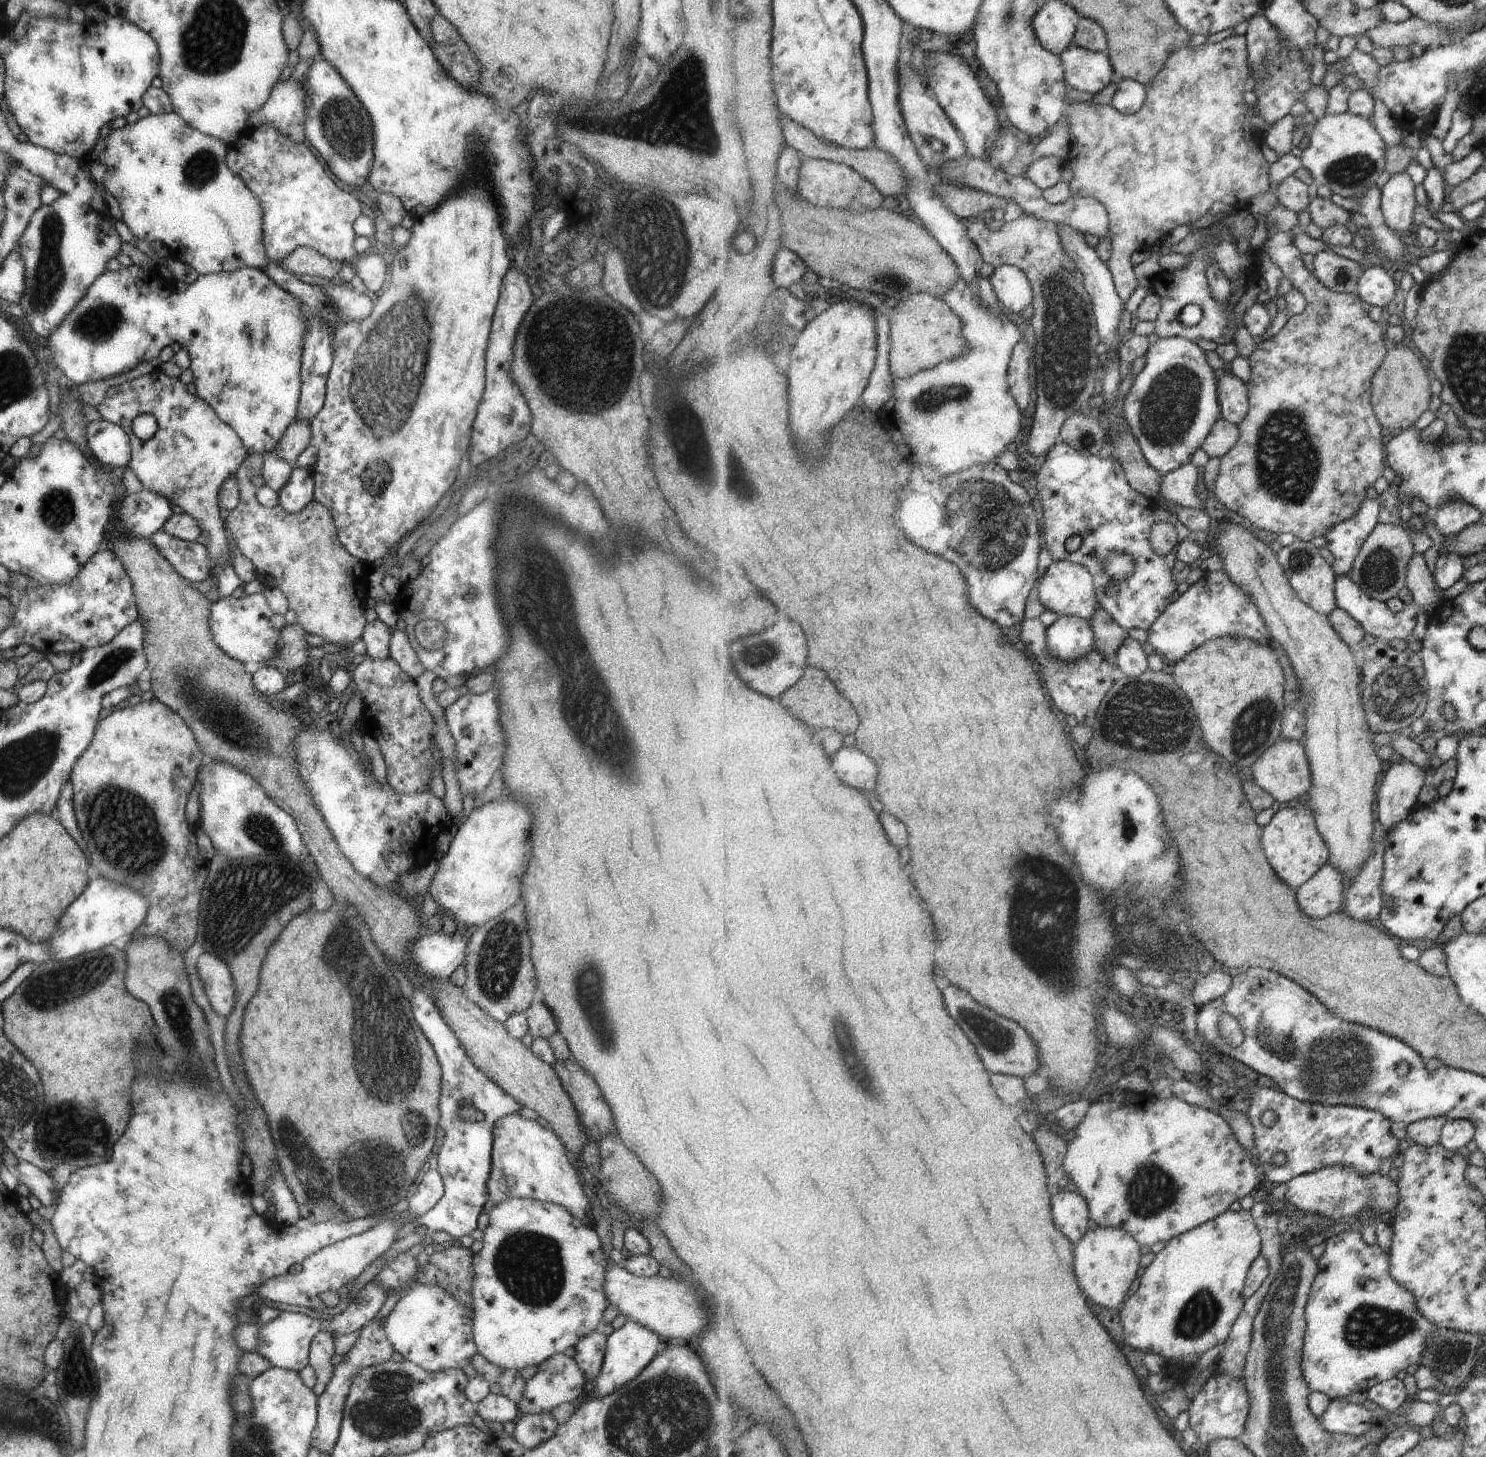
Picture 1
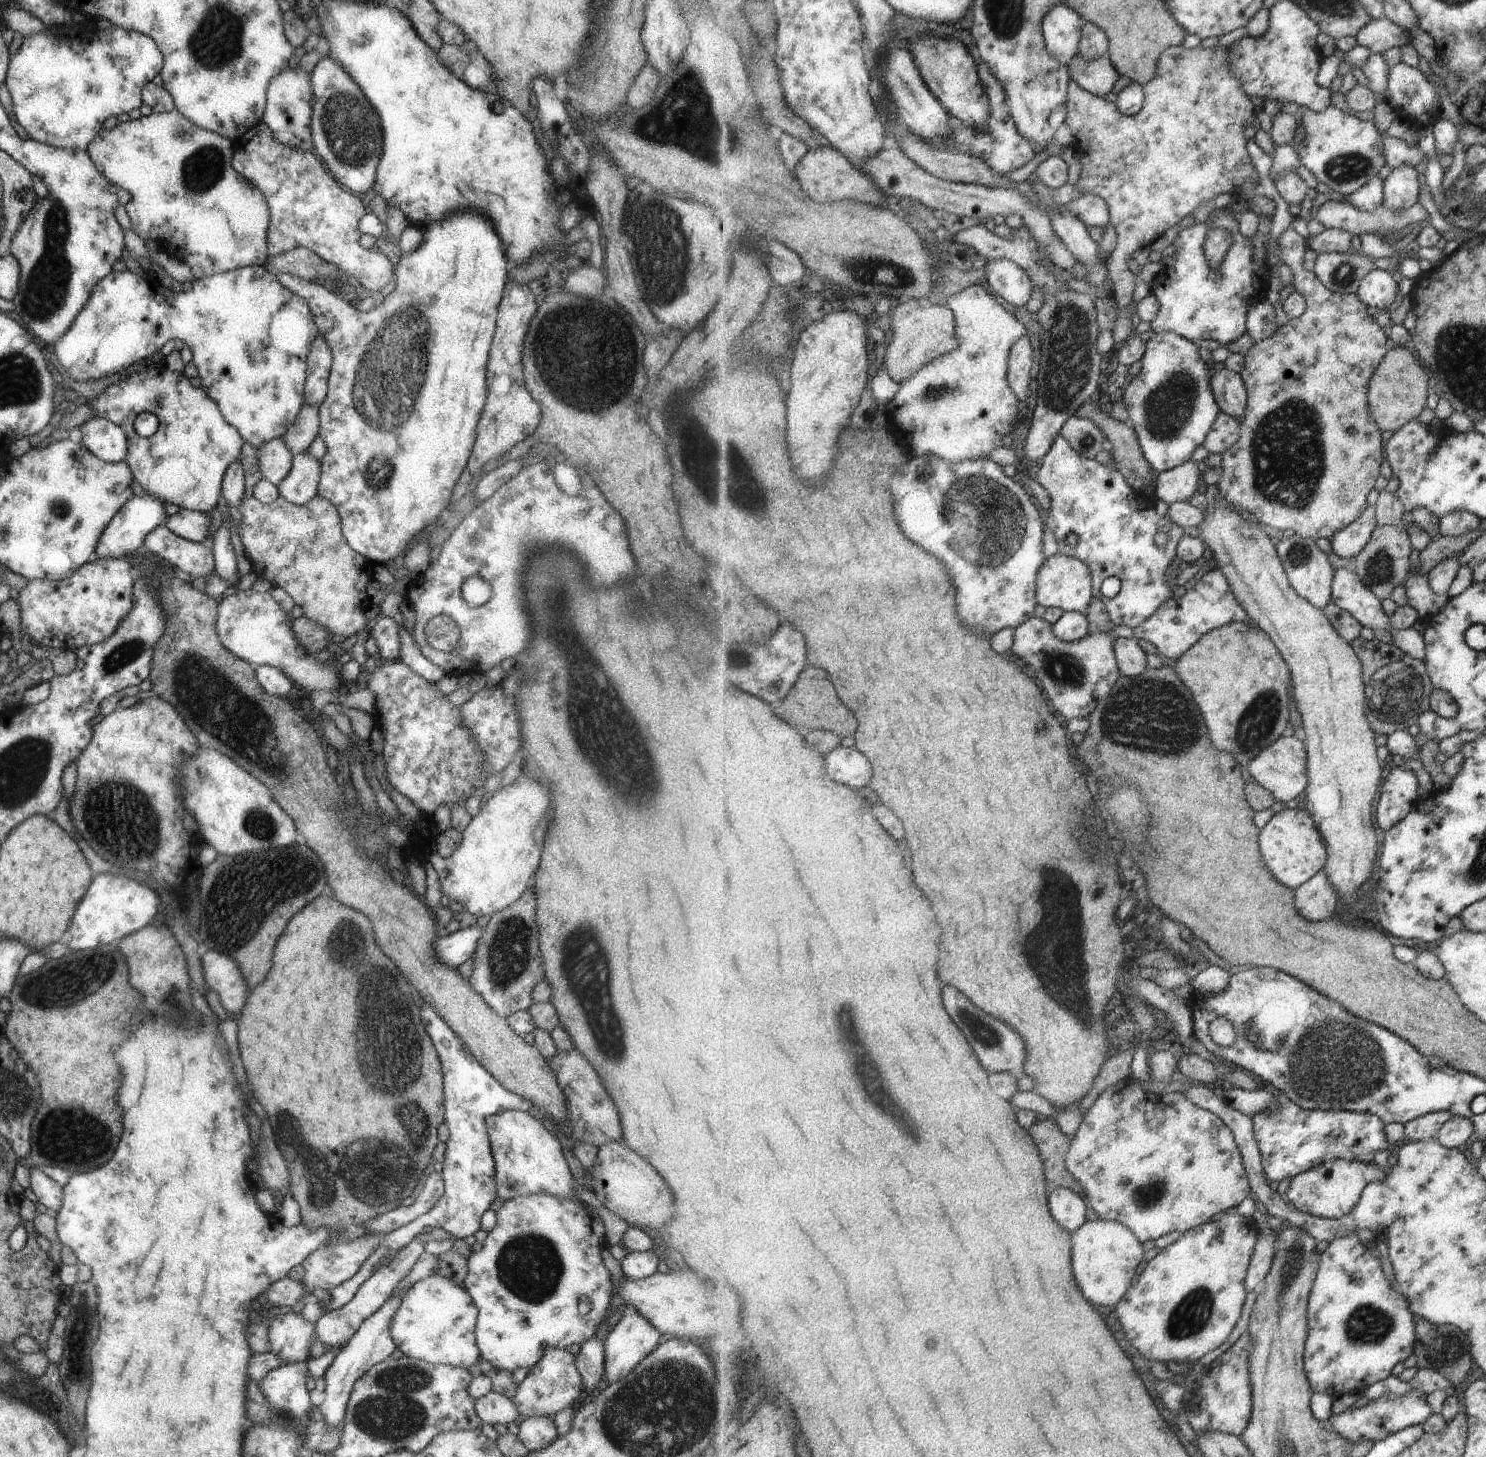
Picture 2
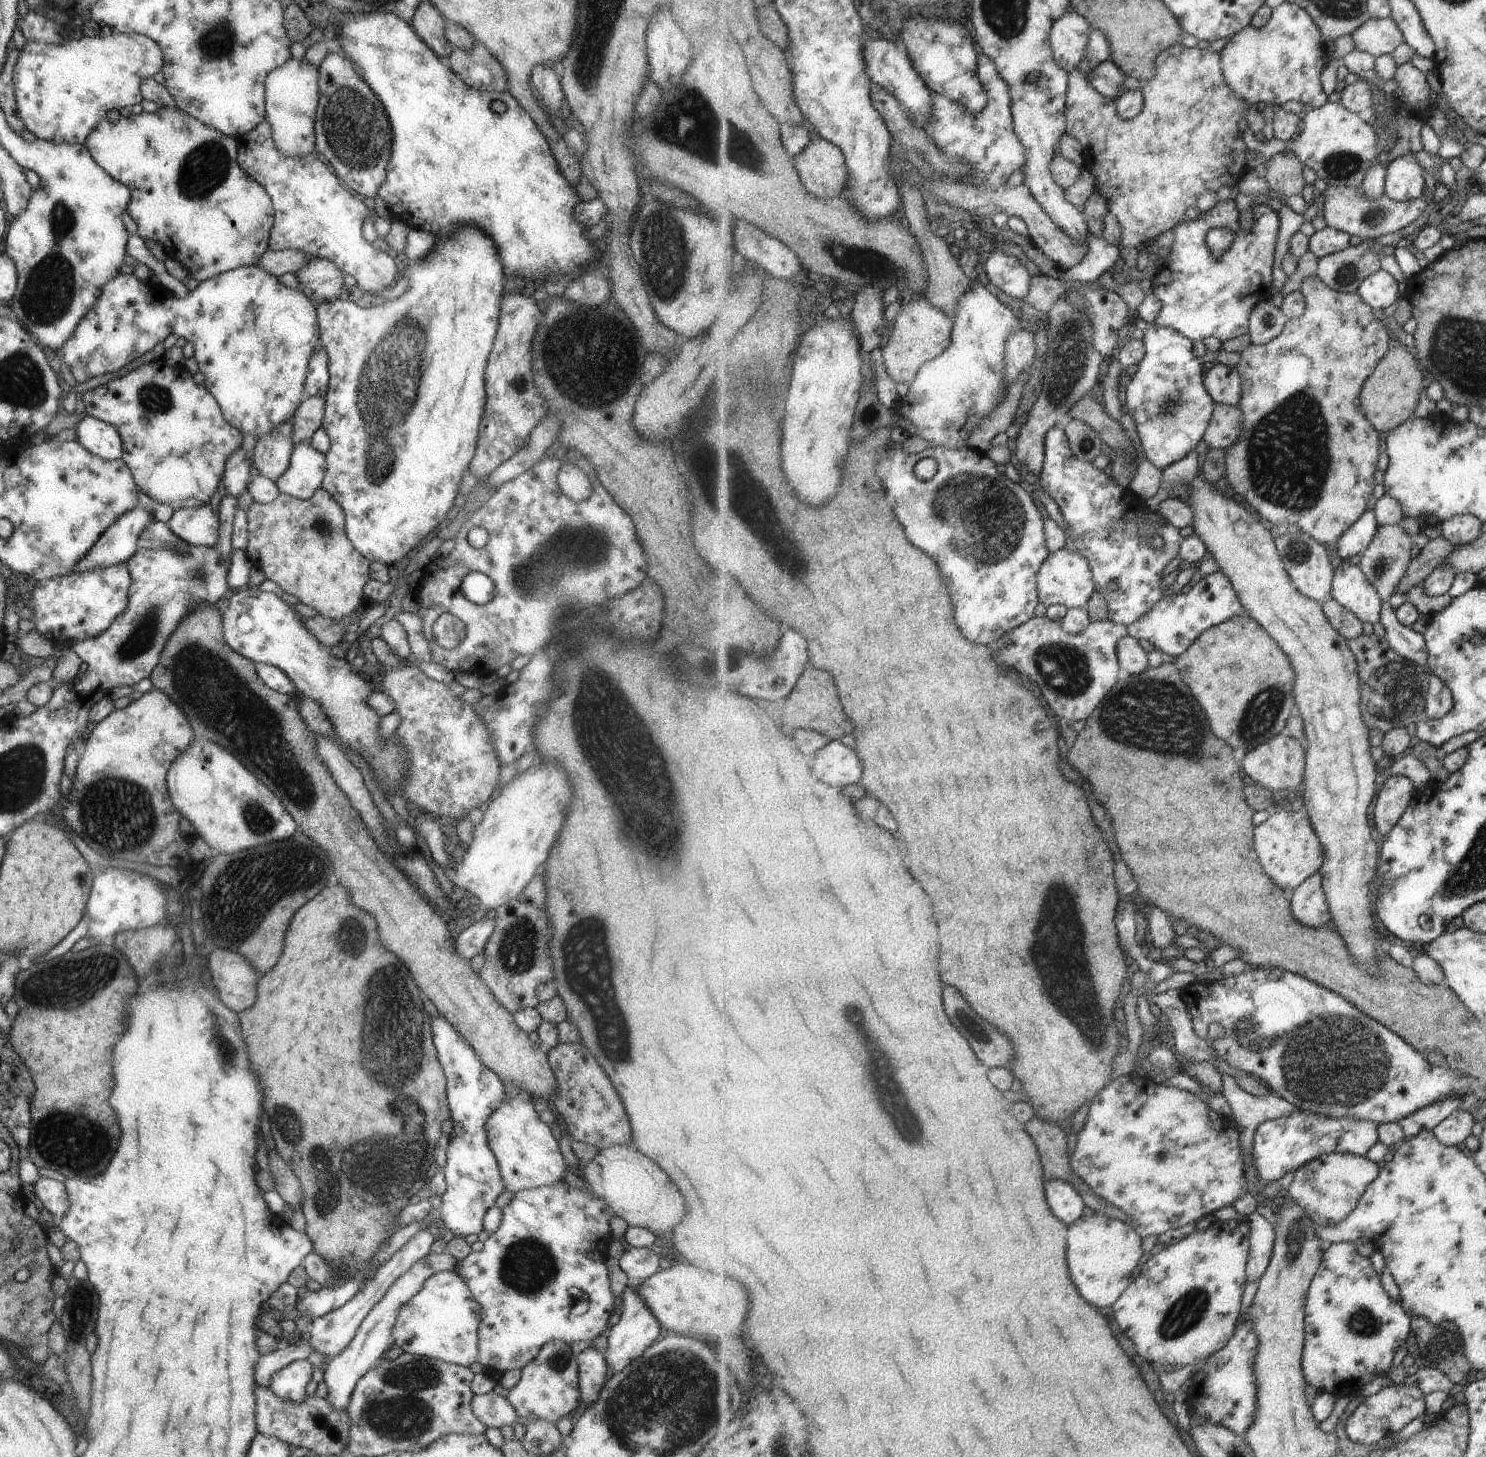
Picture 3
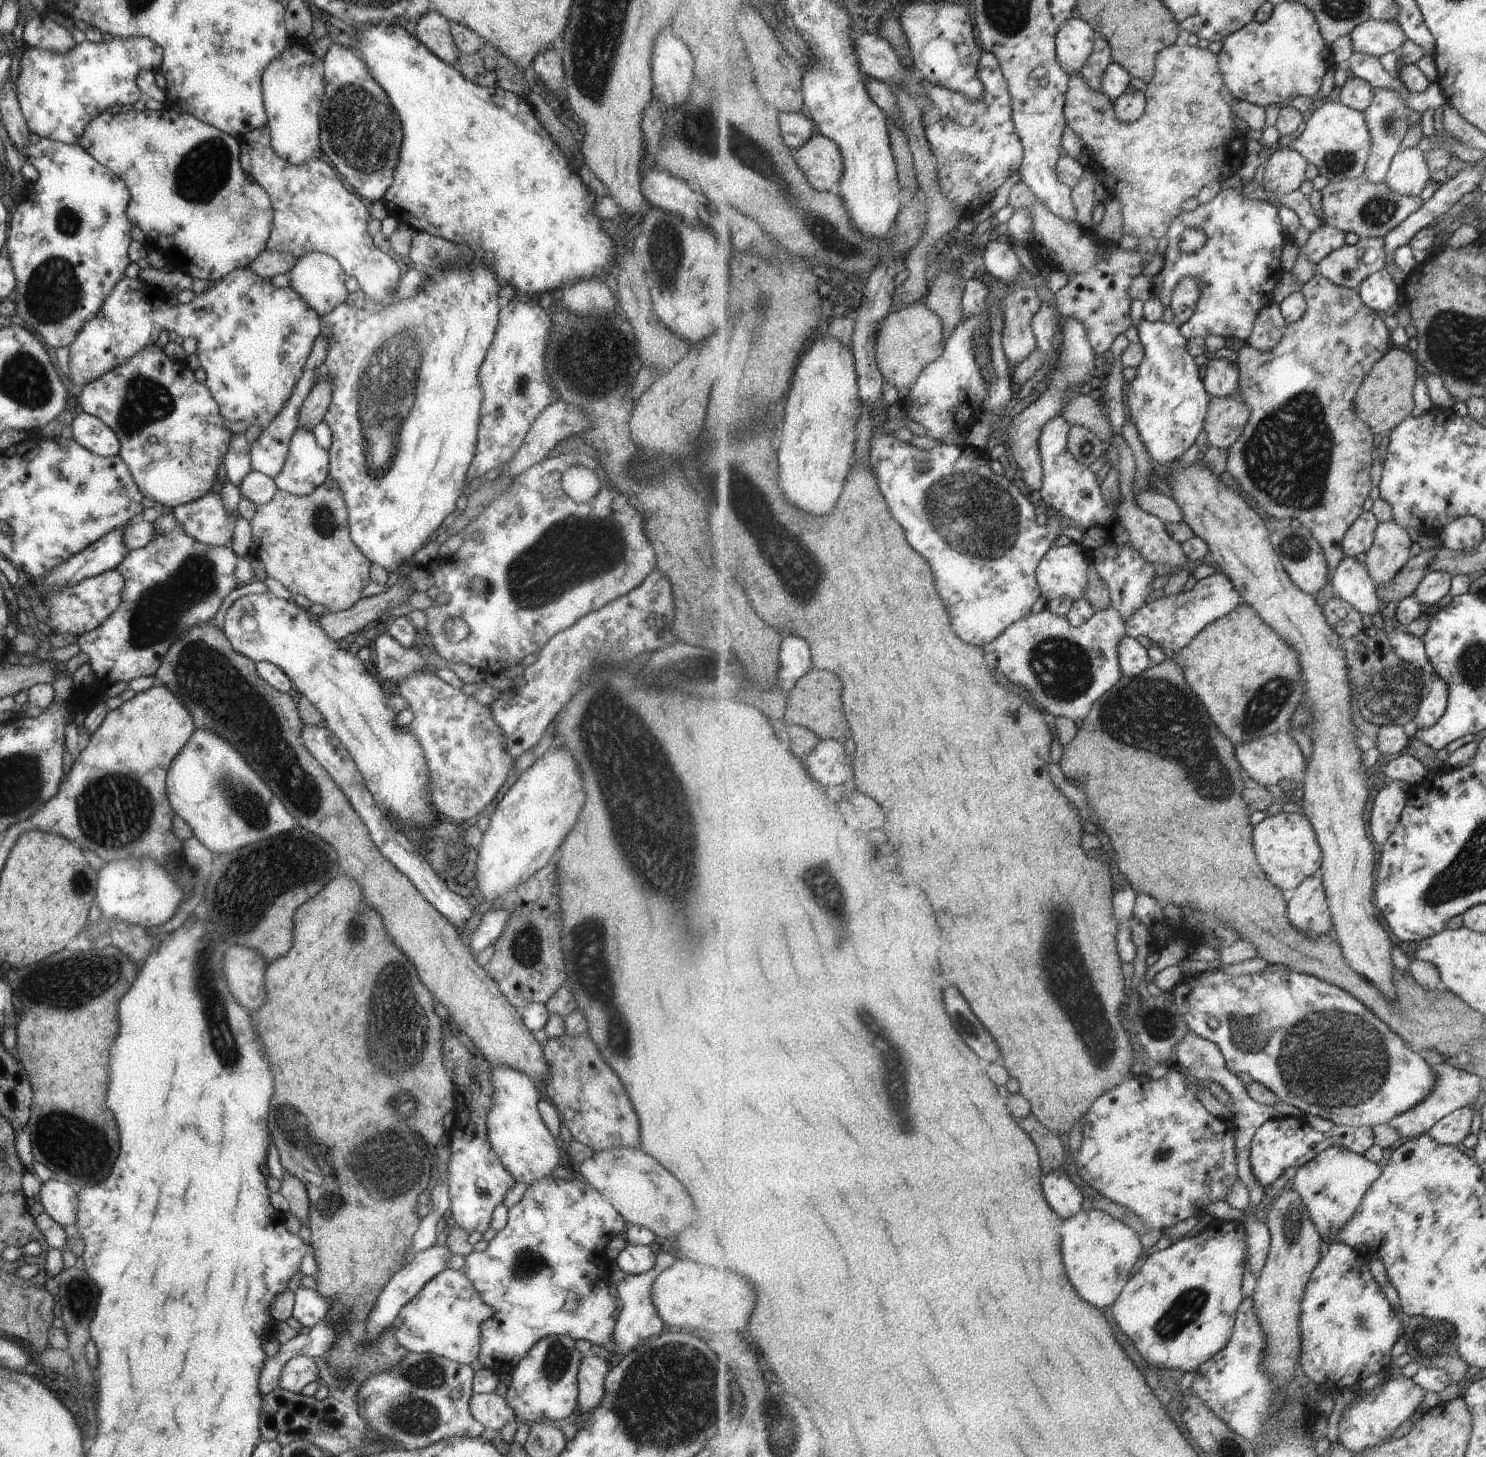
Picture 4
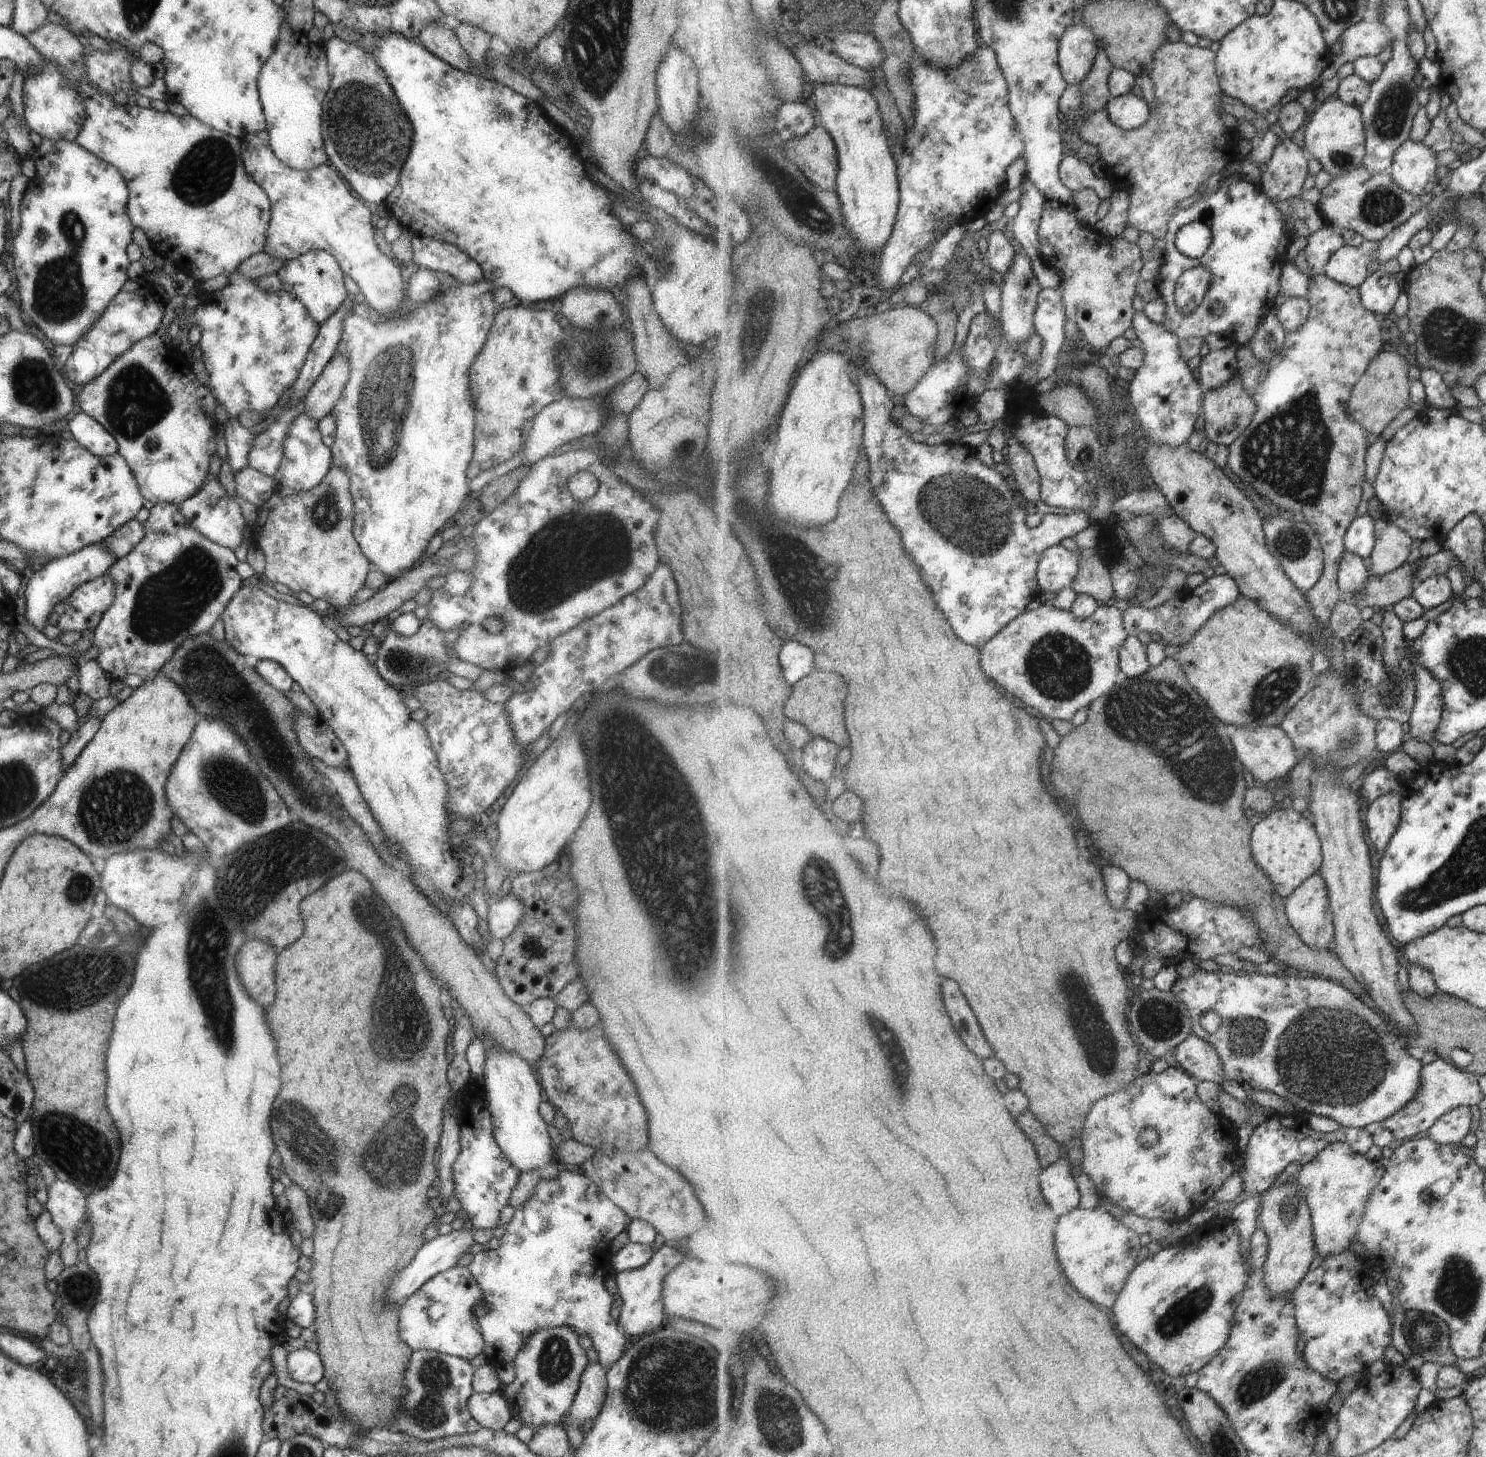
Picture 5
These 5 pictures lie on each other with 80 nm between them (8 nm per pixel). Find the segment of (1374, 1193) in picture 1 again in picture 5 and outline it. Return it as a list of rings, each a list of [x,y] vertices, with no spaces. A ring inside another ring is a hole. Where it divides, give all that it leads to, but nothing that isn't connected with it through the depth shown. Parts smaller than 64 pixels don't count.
[[[1336,1142],[1324,1148],[1315,1160],[1302,1167],[1299,1182],[1312,1210],[1314,1240],[1318,1254],[1324,1259],[1341,1254],[1357,1238],[1366,1216],[1372,1192],[1379,1186],[1386,1167],[1365,1158],[1346,1142]]]

